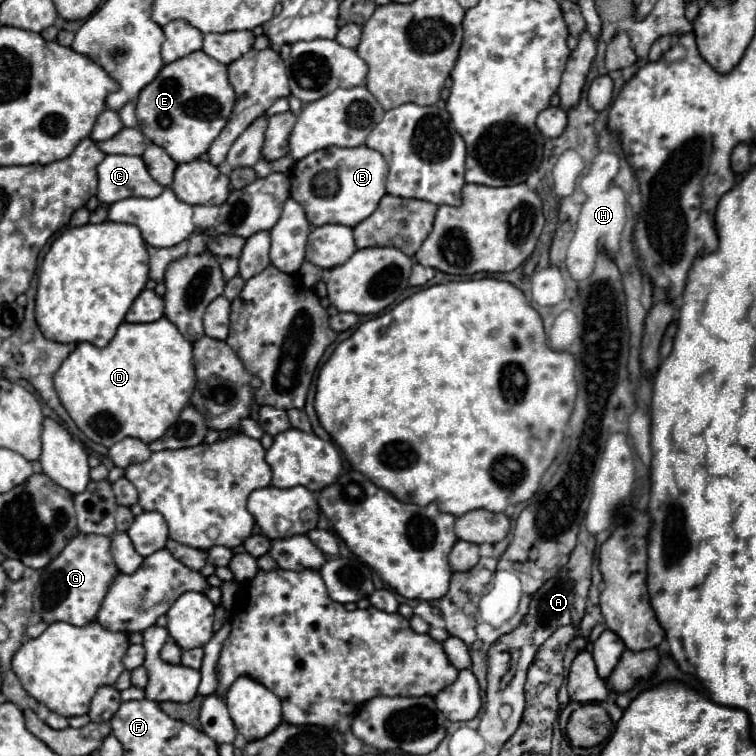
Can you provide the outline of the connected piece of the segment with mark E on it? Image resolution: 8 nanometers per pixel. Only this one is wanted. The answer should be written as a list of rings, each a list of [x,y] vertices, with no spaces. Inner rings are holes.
[[[193,52],[165,64],[157,78],[147,84],[137,100],[137,120],[141,132],[159,144],[177,164],[191,162],[205,154],[219,136],[233,110],[235,92],[227,80],[227,66],[205,52]]]

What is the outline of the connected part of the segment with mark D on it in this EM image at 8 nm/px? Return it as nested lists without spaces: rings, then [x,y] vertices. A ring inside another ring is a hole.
[[[165,316],[149,324],[123,322],[105,348],[77,344],[55,372],[55,390],[77,428],[107,448],[127,436],[147,444],[159,440],[189,404],[193,388],[193,344]]]

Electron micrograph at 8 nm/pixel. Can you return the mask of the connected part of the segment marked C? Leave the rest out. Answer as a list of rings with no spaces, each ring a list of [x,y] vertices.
[[[105,156],[105,160],[97,166],[97,174],[97,198],[103,204],[113,204],[131,196],[155,198],[163,192],[163,186],[155,184],[139,156]]]

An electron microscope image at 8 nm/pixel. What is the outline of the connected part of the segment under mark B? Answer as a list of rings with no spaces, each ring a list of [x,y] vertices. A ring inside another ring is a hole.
[[[359,146],[359,148],[323,148],[319,152],[309,154],[303,160],[297,160],[295,166],[289,172],[291,176],[291,198],[297,200],[305,214],[309,224],[323,226],[323,224],[343,224],[343,226],[357,226],[361,220],[373,214],[379,200],[387,194],[385,192],[385,180],[387,180],[387,168],[385,160],[379,152]],[[319,172],[331,172],[337,176],[339,190],[331,198],[321,198],[313,194],[313,178]]]

